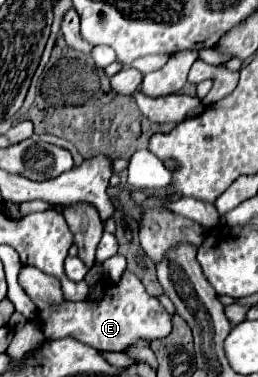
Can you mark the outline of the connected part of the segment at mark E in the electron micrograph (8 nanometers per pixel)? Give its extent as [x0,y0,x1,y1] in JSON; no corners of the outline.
[19,266,171,352]

